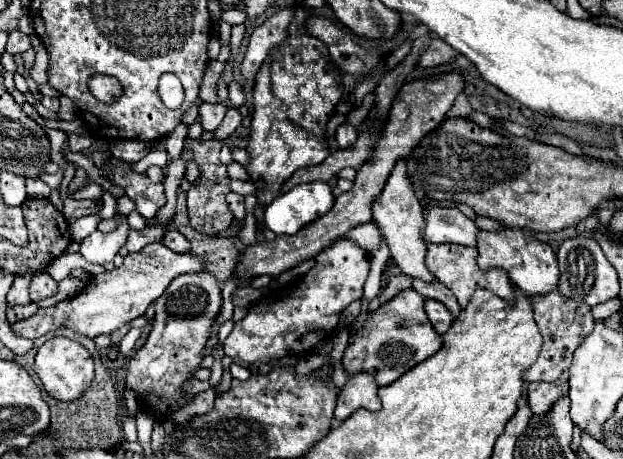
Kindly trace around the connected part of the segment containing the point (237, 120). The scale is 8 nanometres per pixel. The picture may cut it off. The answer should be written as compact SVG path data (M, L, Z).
M229 107L227 109L227 115L223 119L223 123L219 125L219 129L215 131L215 139L227 139L239 125L241 125L241 113L237 107Z

